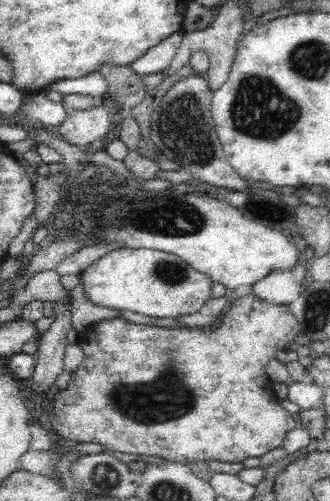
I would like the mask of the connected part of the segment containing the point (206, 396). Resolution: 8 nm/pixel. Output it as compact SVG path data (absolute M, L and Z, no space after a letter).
M249 295L241 297L230 305L231 310L213 318L209 326L201 327L155 327L136 325L129 323L121 317L101 319L99 323L89 325L78 333L77 344L81 346L83 361L81 365L70 373L68 386L65 390L60 390L54 397L53 411L49 413L52 429L57 431L61 437L79 443L99 443L107 452L119 451L119 453L131 453L131 455L155 455L162 459L181 463L191 464L195 461L209 462L211 460L223 463L242 462L247 457L261 457L268 451L274 450L282 445L285 436L297 425L297 417L290 413L284 405L277 403L273 389L267 387L269 381L265 379L265 367L267 363L275 357L275 353L280 350L287 350L290 344L295 342L295 337L301 333L301 327L287 307L284 305L274 305L261 301L256 296Z

